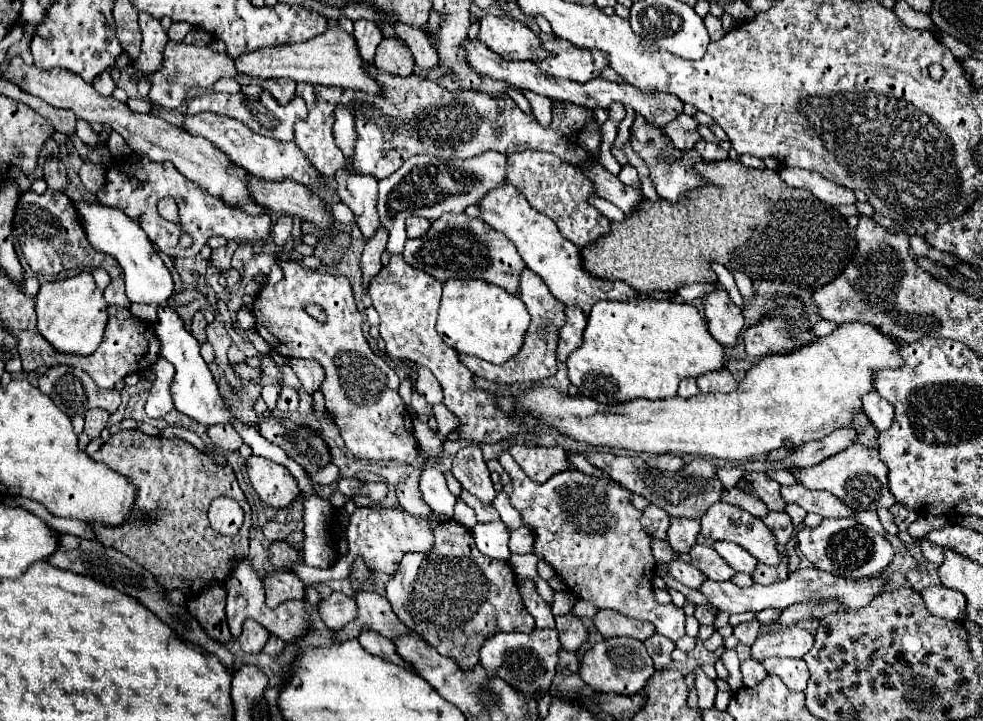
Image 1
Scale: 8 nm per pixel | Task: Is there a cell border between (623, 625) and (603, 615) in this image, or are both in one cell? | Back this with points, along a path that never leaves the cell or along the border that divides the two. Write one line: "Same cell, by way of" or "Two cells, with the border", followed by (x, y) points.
Same cell, by way of (613, 618)

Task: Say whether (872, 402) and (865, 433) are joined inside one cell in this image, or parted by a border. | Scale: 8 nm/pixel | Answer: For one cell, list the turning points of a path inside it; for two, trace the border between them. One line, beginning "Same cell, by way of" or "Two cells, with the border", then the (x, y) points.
Two cells, with the border (862, 408), (863, 410), (865, 410), (866, 415), (870, 418), (870, 421), (872, 421), (872, 423), (877, 427), (877, 430), (879, 432)

